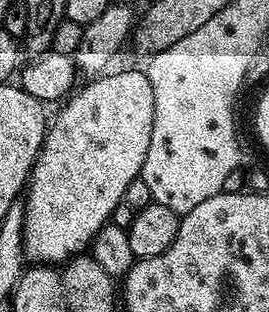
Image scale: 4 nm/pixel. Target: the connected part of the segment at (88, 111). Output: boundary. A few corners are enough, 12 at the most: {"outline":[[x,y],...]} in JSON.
{"outline":[[144,71],[52,117],[23,196],[37,266],[82,255],[151,146]]}

